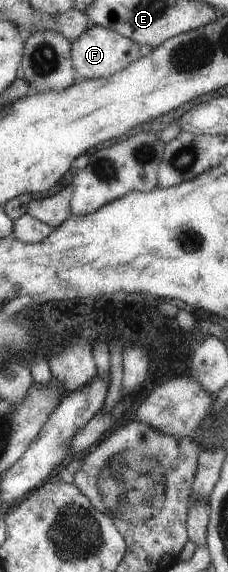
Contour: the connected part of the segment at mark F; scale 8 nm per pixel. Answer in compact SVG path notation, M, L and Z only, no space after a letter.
M89 24L87 30L80 34L72 44L72 63L83 79L106 77L124 69L130 62L139 58L136 42L99 25Z

